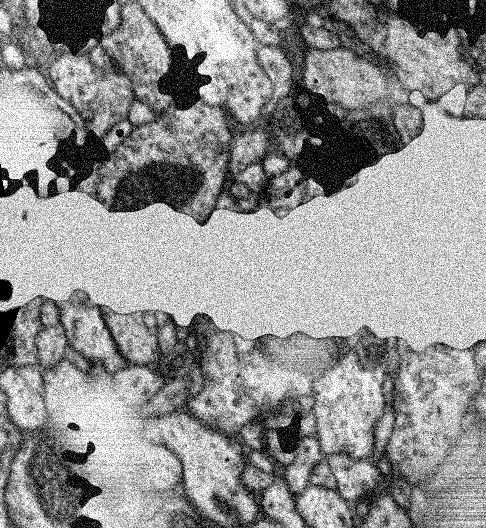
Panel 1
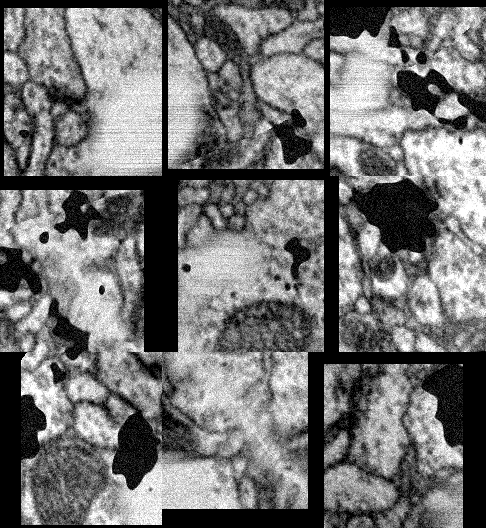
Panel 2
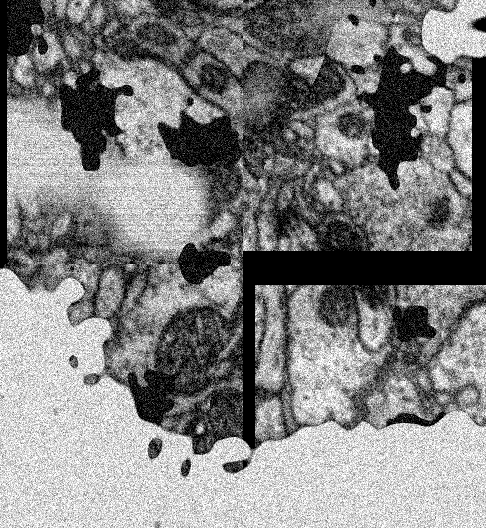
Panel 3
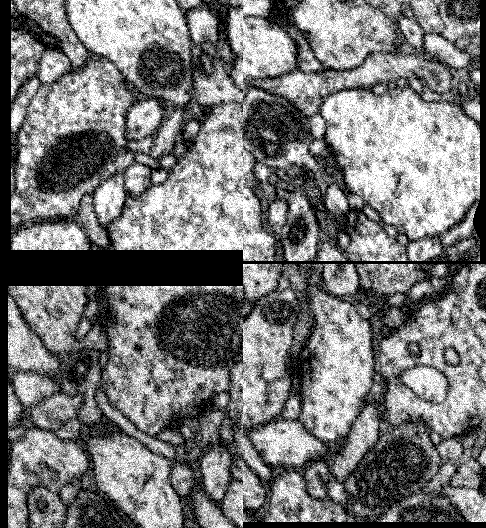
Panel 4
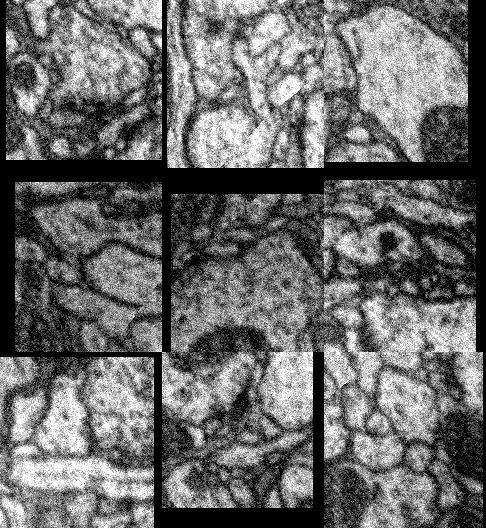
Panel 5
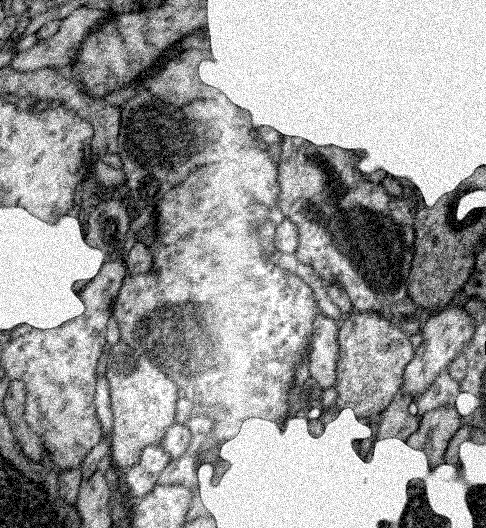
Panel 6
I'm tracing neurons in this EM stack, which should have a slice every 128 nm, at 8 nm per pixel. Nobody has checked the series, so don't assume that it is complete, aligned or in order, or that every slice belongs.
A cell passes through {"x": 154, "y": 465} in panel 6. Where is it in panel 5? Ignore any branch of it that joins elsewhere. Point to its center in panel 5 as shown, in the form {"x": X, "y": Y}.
{"x": 29, "y": 468}

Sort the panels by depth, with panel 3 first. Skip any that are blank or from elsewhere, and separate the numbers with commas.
3, 5, 2, 4, 1, 6

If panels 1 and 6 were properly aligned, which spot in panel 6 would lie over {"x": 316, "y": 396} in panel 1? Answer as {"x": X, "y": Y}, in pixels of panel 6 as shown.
{"x": 177, "y": 401}

